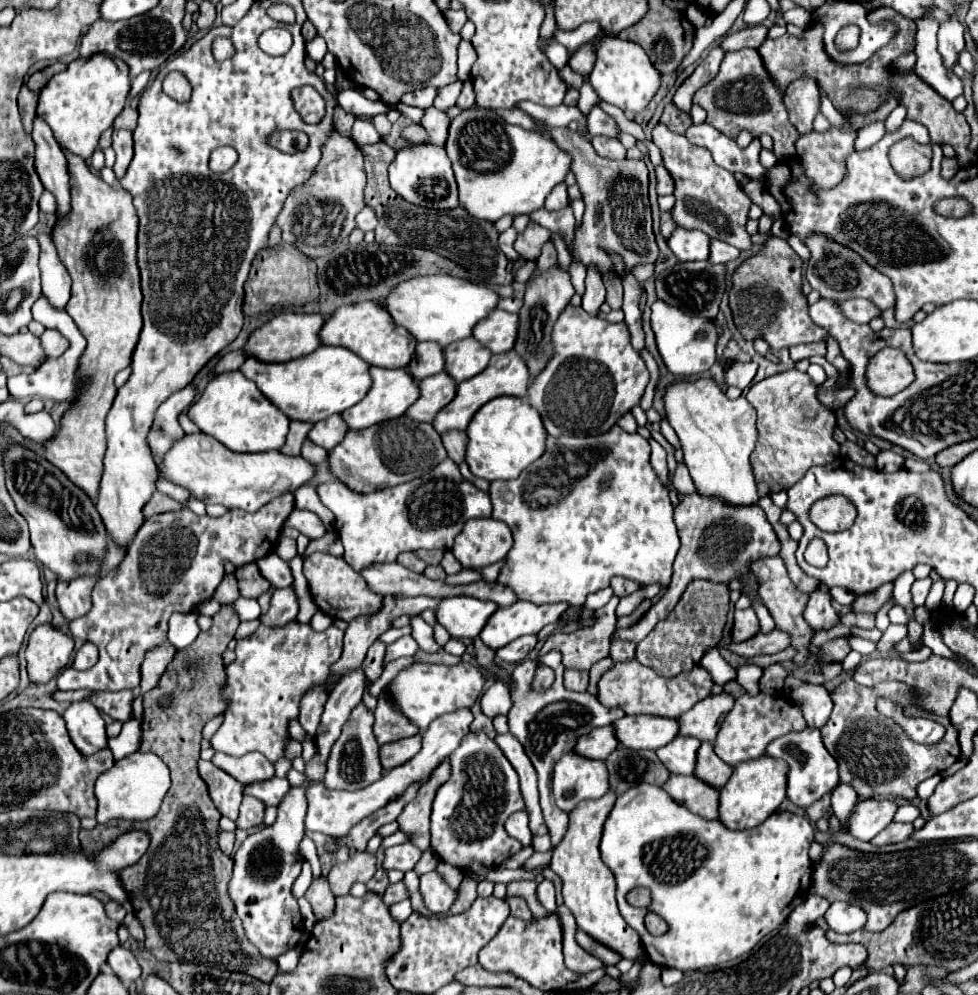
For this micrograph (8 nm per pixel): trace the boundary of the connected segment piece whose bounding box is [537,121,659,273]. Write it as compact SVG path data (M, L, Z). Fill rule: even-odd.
M537 123L537 127L549 133L555 143L571 153L573 157L573 173L577 177L577 185L583 193L585 201L585 217L583 225L575 231L573 251L583 261L583 265L595 263L599 271L613 271L611 257L601 249L609 249L619 253L625 259L627 269L637 263L655 263L659 249L651 231L651 207L647 199L647 167L639 161L607 161L599 157L593 145L571 131L569 127L549 127L545 123Z

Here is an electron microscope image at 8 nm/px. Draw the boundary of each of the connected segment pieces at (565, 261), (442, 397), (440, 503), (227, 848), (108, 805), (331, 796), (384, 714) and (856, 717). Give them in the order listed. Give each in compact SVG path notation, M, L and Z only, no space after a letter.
M553 235L553 241L555 241L557 253L559 253L559 261L557 261L557 265L561 265L561 269L567 271L567 267L569 267L569 253L567 253L567 249L565 249L565 245L563 245L563 241L561 241L559 235Z
M441 371L437 375L423 379L419 383L419 389L421 389L421 397L409 407L409 411L405 415L409 415L415 421L433 423L437 413L447 403L453 401L453 397L457 393L457 383L447 371Z
M453 459L439 463L427 479L415 479L411 483L379 489L375 493L355 493L341 481L333 481L321 483L317 487L317 495L321 503L335 515L335 529L345 547L343 559L355 571L361 571L371 563L395 561L403 551L449 551L465 521L475 517L491 517L489 495L463 479Z
M219 831L219 849L221 849L225 855L231 855L231 851L233 851L233 843L235 843L235 833Z
M133 753L105 771L95 783L95 795L99 799L97 821L107 823L111 819L151 819L161 807L161 801L169 789L169 769L167 765L151 753Z
M459 709L455 713L447 713L439 719L435 719L429 729L423 733L423 749L407 763L391 769L391 771L385 771L383 777L369 785L367 789L361 789L361 791L333 791L333 789L325 789L323 783L313 783L309 789L307 789L307 801L309 801L309 809L307 809L307 819L305 819L305 828L310 831L321 831L325 835L331 835L331 837L343 837L349 833L349 829L369 817L371 813L375 813L377 809L381 809L383 805L395 801L397 797L401 797L409 785L413 783L425 783L433 769L443 761L447 759L461 743L461 739L469 733L469 725L473 721L473 713L469 709Z
M385 689L379 695L373 729L375 729L375 737L377 737L379 745L393 743L393 741L413 737L419 733L419 729L415 729L415 725L411 725L411 721L407 721L407 717L403 717L399 713L399 709L395 709L395 705L391 705L391 701L387 701Z
M853 679L843 681L835 691L831 691L833 713L829 723L823 727L823 743L829 753L839 763L841 783L851 785L863 797L903 797L915 799L917 785L947 767L951 767L959 755L961 747L957 741L957 729L951 725L949 717L935 717L933 713L923 713L923 717L941 723L947 733L937 745L919 745L903 733L899 725L891 719L883 717L875 705L879 697L891 697L891 701L907 701L907 693L903 693L903 685L883 683L875 689L855 683Z

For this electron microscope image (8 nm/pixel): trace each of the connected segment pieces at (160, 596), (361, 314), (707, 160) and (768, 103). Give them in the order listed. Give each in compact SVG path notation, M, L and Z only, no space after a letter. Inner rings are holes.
M283 493L257 513L229 509L221 517L209 517L179 509L147 517L129 543L125 559L111 573L97 579L91 611L69 623L73 637L97 645L97 665L87 671L65 668L57 677L57 687L63 691L137 689L145 651L165 639L169 615L173 611L187 613L211 599L225 575L225 561L241 567L269 555L277 547L281 527L293 507L293 493Z
M363 301L363 303L339 307L323 325L321 341L327 345L347 347L353 353L357 353L361 359L371 361L371 365L387 367L387 369L407 367L413 359L417 345L417 339L407 329L403 329L393 321L385 305L379 301Z
M657 123L653 127L651 139L659 147L661 157L663 157L663 165L675 181L675 191L673 191L675 205L671 209L671 217L673 217L675 225L685 229L685 217L687 217L687 223L691 227L701 229L703 233L707 233L711 237L719 235L721 241L727 241L729 245L733 245L741 251L751 249L753 247L751 239L745 239L747 237L745 223L749 219L747 213L751 207L751 199L739 187L735 177L729 171L725 171L723 167L717 167L707 149L701 149L701 147L689 143L685 135L669 131L663 123ZM685 173L695 173L687 181L687 185L685 185Z
M741 49L735 53L727 53L717 77L709 81L705 87L701 87L695 93L695 103L701 105L707 111L707 123L719 129L723 135L737 139L737 135L745 129L753 133L753 137L759 137L763 133L771 135L775 145L775 155L779 161L793 159L795 153L795 139L799 133L793 129L787 117L787 109L783 103L783 91L779 91L779 85L767 75L767 69L763 65L763 59L759 57L757 49Z

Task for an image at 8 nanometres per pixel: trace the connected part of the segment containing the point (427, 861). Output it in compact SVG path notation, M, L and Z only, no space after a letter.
M427 849L427 851L423 853L423 857L419 859L419 863L415 865L415 871L419 871L419 875L423 875L423 873L427 873L427 871L433 871L439 863L441 863L439 855L433 853L433 849Z

